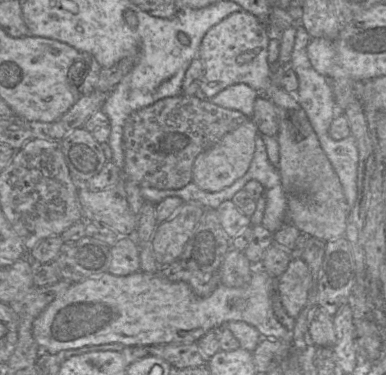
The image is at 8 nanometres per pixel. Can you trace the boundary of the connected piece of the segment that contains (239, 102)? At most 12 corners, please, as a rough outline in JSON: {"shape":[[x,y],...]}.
{"shape":[[247,84],[227,86],[212,97],[200,100],[238,110],[251,119],[259,93]]}

